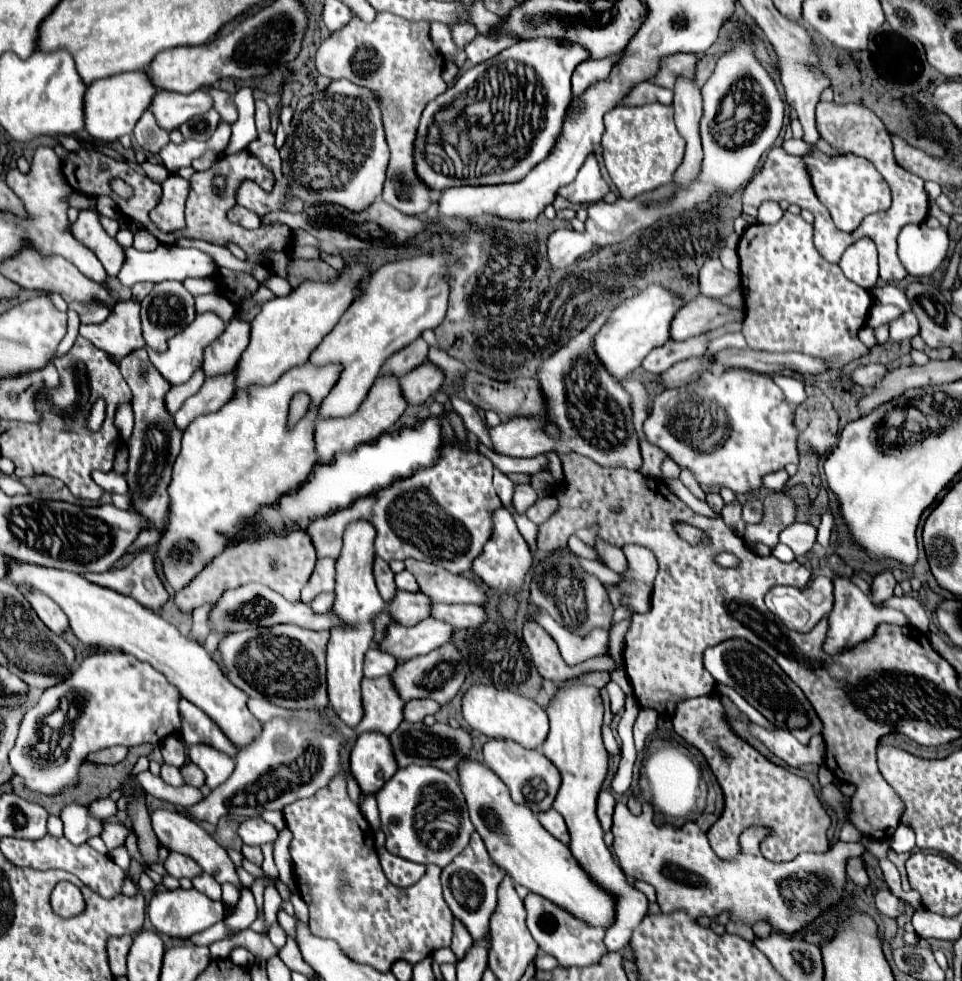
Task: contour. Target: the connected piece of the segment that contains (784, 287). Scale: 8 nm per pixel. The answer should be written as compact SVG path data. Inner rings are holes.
M784 213L784 217L774 225L754 223L750 225L738 243L740 275L742 275L742 295L746 317L742 321L742 335L750 349L758 351L796 351L812 357L830 359L836 369L868 353L868 347L858 339L858 329L866 323L868 309L872 307L872 297L866 289L858 287L844 277L842 269L820 257L812 243L812 225L800 215Z

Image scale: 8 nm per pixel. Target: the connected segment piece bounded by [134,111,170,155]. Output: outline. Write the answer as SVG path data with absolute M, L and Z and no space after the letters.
M146 111L146 113L138 119L136 129L134 129L134 137L136 137L138 145L140 145L142 149L146 149L148 153L152 153L152 155L158 155L160 149L170 143L168 133L156 125L156 121L154 121L154 117L152 117L150 111Z

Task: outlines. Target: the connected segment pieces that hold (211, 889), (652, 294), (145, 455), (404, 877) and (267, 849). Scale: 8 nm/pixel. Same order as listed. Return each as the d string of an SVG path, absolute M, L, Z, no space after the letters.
M200 873L198 877L192 879L192 883L194 883L194 889L208 895L210 899L220 899L220 885L214 881L214 877L210 877L206 873Z
M650 285L648 289L640 291L634 299L628 299L620 307L612 311L608 321L602 325L602 329L594 335L594 353L606 365L606 371L616 379L624 379L630 375L636 367L640 367L642 359L650 353L650 349L656 349L658 345L664 345L670 339L670 321L674 313L680 309L682 299L672 295L660 285Z
M136 349L128 357L124 357L120 361L120 373L126 379L128 387L132 389L132 409L136 419L132 435L126 441L126 447L128 447L126 481L130 487L130 505L132 505L130 509L148 521L148 529L144 529L144 533L138 533L134 545L130 545L130 549L126 551L128 555L134 555L134 553L140 553L142 549L152 547L160 539L166 507L168 507L166 487L170 483L172 463L180 453L182 433L176 429L172 415L168 415L164 409L164 395L170 389L170 385L152 367L146 349Z
M384 847L378 849L378 857L380 857L382 869L384 869L388 881L398 887L410 887L410 885L418 883L422 879L422 875L426 873L424 865L416 865L406 859L400 859L400 857L388 853Z
M267 843L261 846L261 849L264 856L262 869L271 879L278 878L279 873L273 859L273 843Z

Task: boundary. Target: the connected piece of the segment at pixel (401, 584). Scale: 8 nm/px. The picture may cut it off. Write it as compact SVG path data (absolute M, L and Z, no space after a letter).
M408 571L396 573L396 587L402 591L418 591L418 583L416 583L414 575Z

